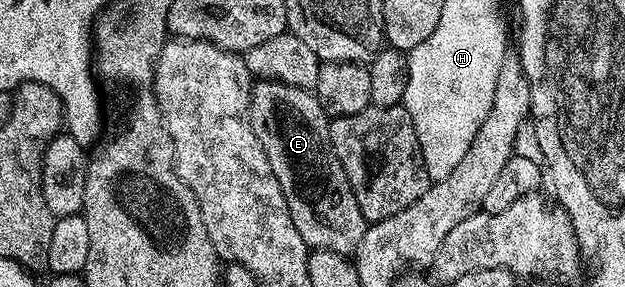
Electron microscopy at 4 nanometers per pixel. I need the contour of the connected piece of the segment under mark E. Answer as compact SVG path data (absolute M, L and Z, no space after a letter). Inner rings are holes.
M254 81L249 92L249 119L261 150L267 152L267 164L271 164L275 180L279 180L283 200L287 200L287 212L291 212L291 224L295 224L299 236L303 236L314 250L334 250L346 256L352 255L359 240L363 240L367 223L363 212L359 212L355 192L351 192L351 184L333 151L327 111L317 101L316 93L282 82Z

